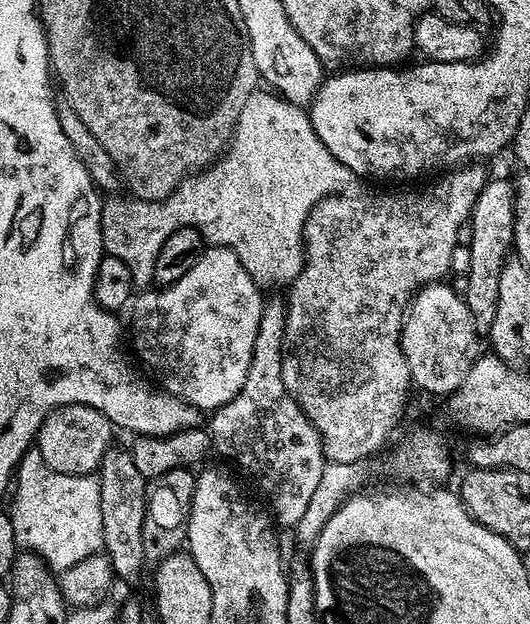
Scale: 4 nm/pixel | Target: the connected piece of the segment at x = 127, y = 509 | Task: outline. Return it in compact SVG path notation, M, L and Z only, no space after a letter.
M111 446L98 467L100 482L100 518L102 519L102 547L114 567L115 577L126 584L134 584L142 576L144 558L144 514L146 513L146 479L136 470L132 454L125 447Z

